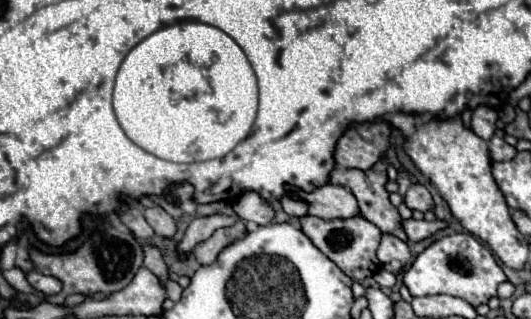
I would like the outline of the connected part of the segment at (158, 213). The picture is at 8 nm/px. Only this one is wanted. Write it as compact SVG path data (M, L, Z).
M149 206L145 208L145 220L151 224L155 234L163 238L171 238L175 234L175 220L161 208L161 206Z

